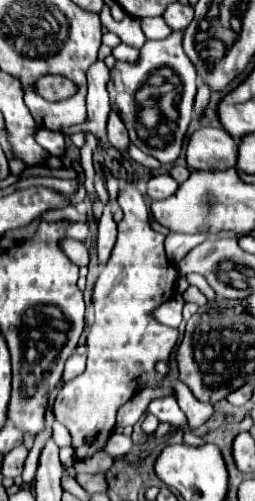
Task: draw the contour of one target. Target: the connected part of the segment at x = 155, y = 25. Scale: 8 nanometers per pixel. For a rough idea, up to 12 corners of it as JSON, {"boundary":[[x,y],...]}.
{"boundary":[[162,17],[142,19],[146,39],[164,39],[172,33]]}

